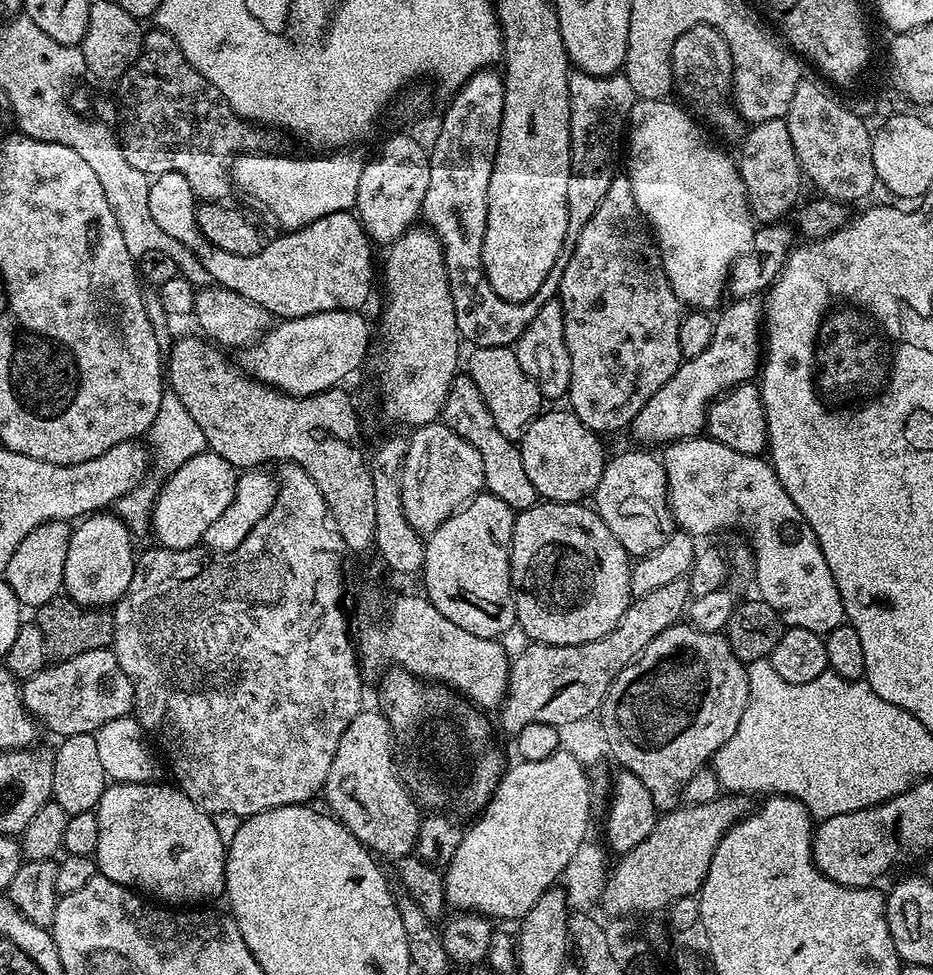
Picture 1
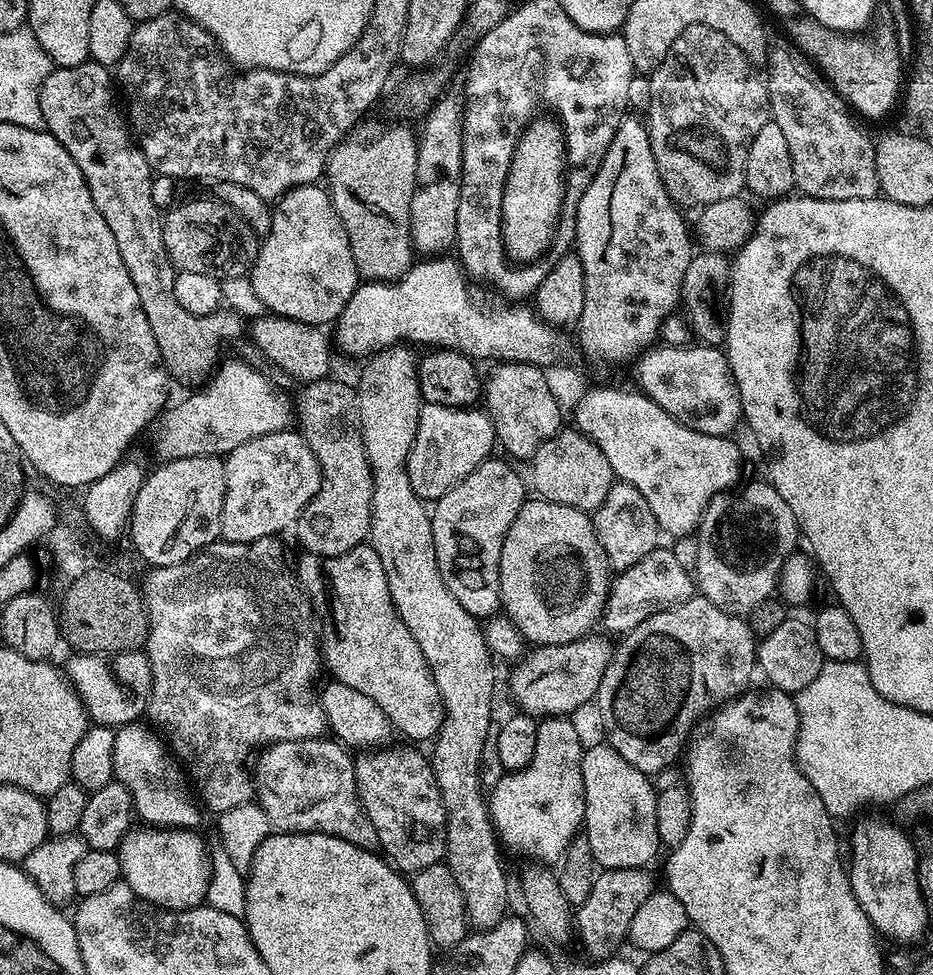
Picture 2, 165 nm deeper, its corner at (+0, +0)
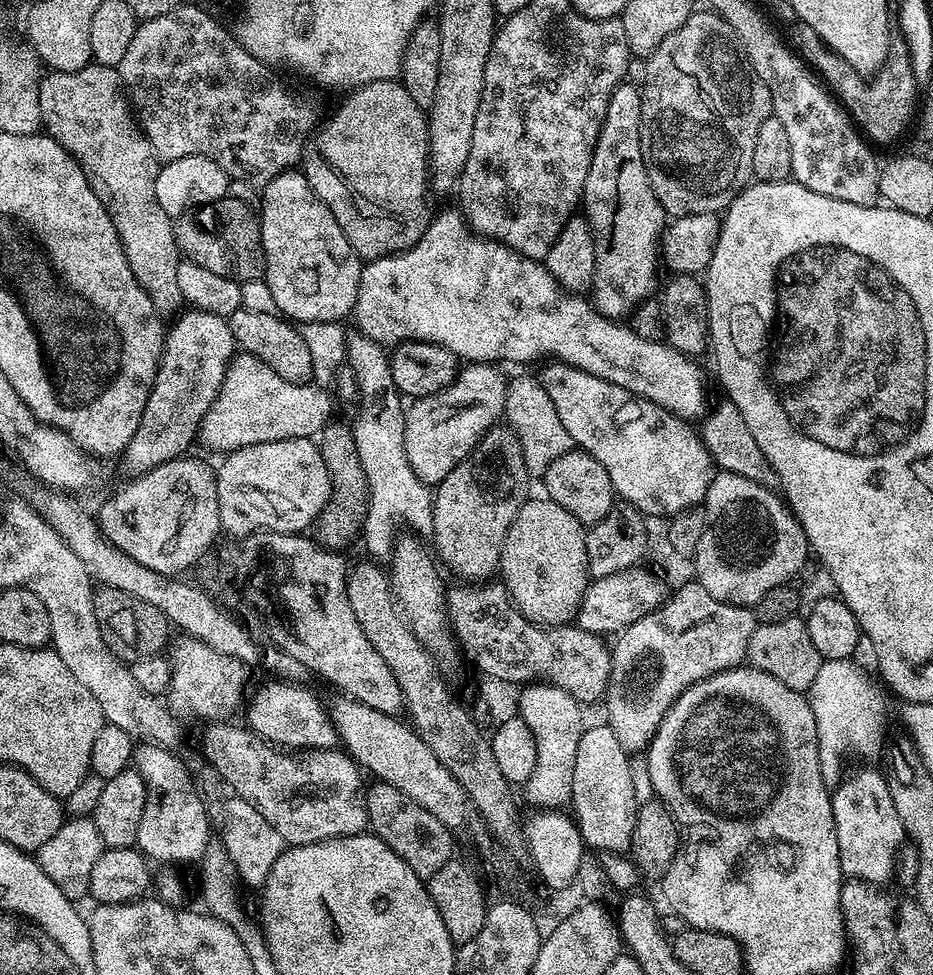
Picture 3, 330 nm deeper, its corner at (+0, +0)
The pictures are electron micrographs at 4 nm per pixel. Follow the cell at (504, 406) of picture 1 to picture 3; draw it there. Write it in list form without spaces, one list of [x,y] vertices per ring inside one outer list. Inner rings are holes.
[[[535,375],[508,380],[503,419],[507,427],[516,431],[529,477],[543,478],[556,458],[562,458],[562,454],[573,451],[574,445],[570,434],[566,434],[566,426],[562,426],[558,410],[554,410],[554,402],[550,402],[550,394],[546,394],[546,390]]]

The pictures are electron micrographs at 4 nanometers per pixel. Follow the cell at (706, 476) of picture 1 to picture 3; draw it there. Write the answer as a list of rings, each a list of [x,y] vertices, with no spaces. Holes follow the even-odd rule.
[[[548,362],[544,366],[538,379],[550,394],[566,434],[570,434],[577,449],[602,462],[606,474],[610,474],[613,493],[619,499],[621,496],[625,505],[638,509],[645,517],[671,518],[703,501],[714,465],[689,421],[640,396],[629,396],[622,386],[594,378],[594,374],[580,372],[569,364]]]

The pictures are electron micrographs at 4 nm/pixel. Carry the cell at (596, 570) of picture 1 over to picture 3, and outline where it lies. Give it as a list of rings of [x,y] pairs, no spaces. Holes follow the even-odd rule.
[[[547,498],[525,500],[502,542],[498,576],[507,588],[512,603],[526,619],[541,626],[564,626],[575,621],[584,591],[590,583],[585,535],[585,525],[580,524],[570,510],[562,510],[558,502]]]

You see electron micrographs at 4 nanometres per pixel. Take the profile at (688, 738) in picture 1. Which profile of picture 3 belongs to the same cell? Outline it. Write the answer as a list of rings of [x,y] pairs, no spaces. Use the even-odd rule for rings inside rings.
[[[698,582],[691,583],[682,585],[659,608],[638,618],[638,622],[615,637],[616,644],[614,643],[612,651],[613,675],[606,698],[610,710],[608,726],[629,754],[643,753],[647,749],[666,710],[691,684],[697,684],[707,676],[713,676],[727,668],[739,668],[745,663],[750,634],[754,634],[758,623],[755,611],[743,604],[718,602],[718,598],[706,591],[706,586]]]

